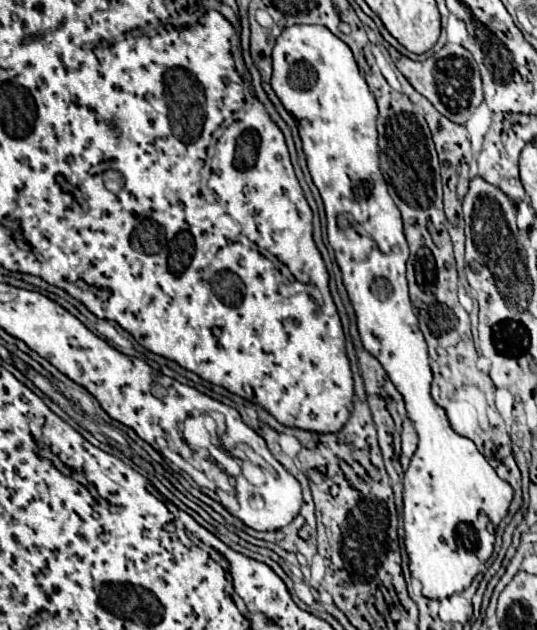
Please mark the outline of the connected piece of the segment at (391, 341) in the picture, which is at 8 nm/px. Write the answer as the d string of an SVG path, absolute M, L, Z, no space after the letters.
M289 26L281 32L273 48L271 86L281 98L287 112L297 118L307 166L325 204L329 244L335 250L337 264L343 272L343 284L357 314L361 342L367 352L373 352L373 356L377 356L389 380L405 398L407 416L419 434L419 446L403 480L405 550L409 556L411 576L421 582L425 598L449 598L469 588L481 566L491 558L495 534L489 530L489 524L497 528L497 524L503 520L513 500L513 488L497 476L497 472L489 466L485 456L469 438L459 436L451 428L445 410L431 396L433 372L429 368L427 344L419 332L405 280L405 262L409 258L409 248L403 236L401 212L389 196L385 178L379 170L379 146L375 128L379 110L375 96L371 94L365 78L357 68L351 48L325 26Z

